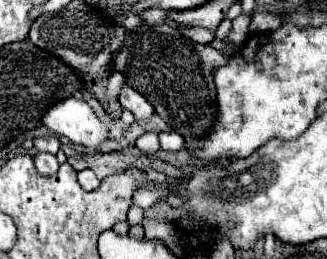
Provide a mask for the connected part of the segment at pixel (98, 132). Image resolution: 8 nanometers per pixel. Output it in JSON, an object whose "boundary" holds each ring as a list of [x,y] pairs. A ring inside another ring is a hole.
{"boundary":[[[65,98],[59,106],[51,106],[51,110],[43,114],[41,124],[57,136],[65,136],[73,144],[81,144],[85,148],[97,148],[107,140],[105,126],[93,114],[89,104],[79,98]]]}

